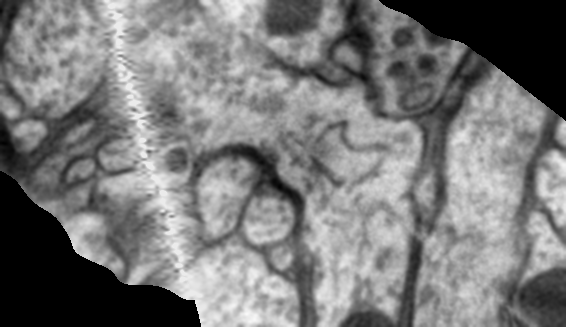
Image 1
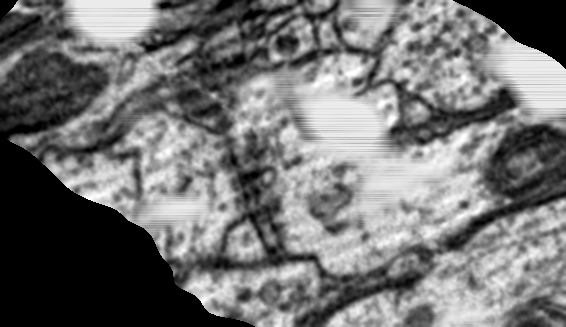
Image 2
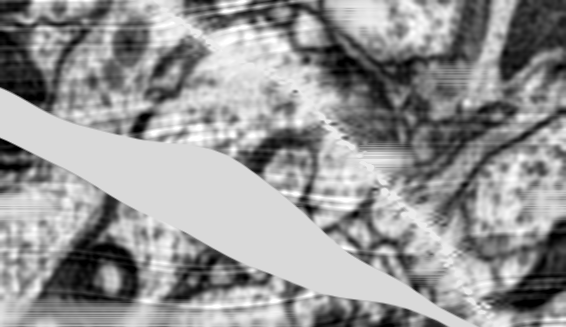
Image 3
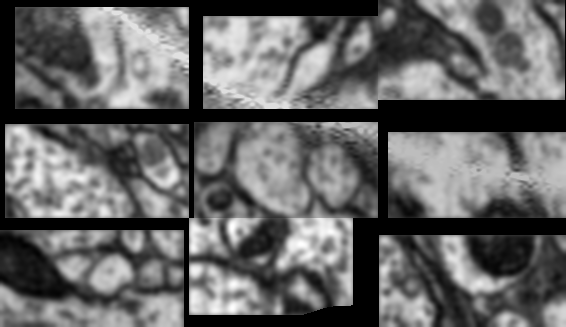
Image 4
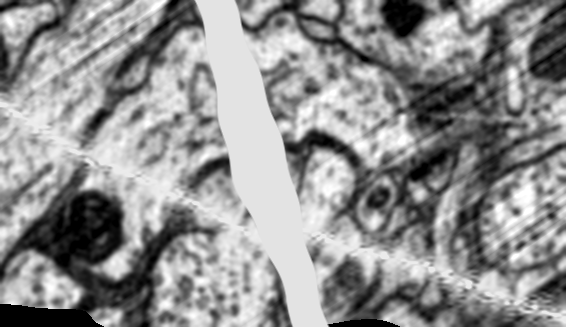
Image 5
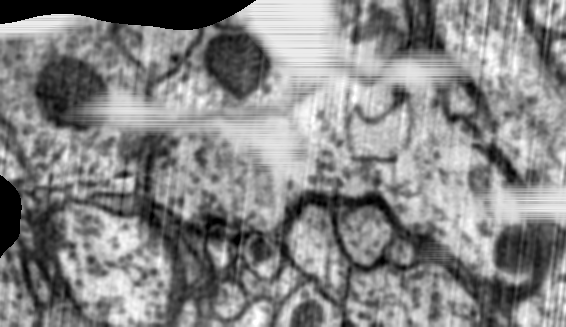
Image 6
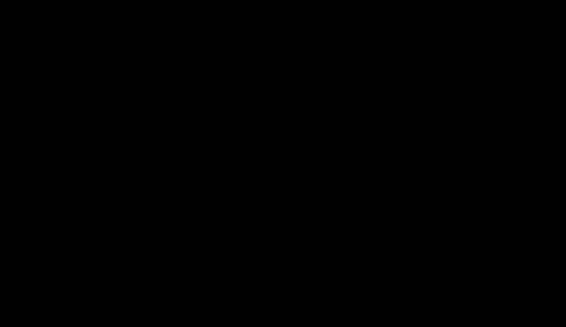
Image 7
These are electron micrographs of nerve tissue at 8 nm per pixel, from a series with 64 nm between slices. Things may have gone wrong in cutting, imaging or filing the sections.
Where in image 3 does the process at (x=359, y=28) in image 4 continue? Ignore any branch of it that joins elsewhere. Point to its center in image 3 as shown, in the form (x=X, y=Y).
(x=281, y=13)

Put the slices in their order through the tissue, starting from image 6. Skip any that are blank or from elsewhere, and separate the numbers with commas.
6, 1, 5, 2, 3, 4

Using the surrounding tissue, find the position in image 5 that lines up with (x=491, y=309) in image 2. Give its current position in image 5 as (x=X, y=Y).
(x=39, y=76)

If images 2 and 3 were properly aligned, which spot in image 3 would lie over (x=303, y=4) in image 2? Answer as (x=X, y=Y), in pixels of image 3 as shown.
(x=398, y=251)

